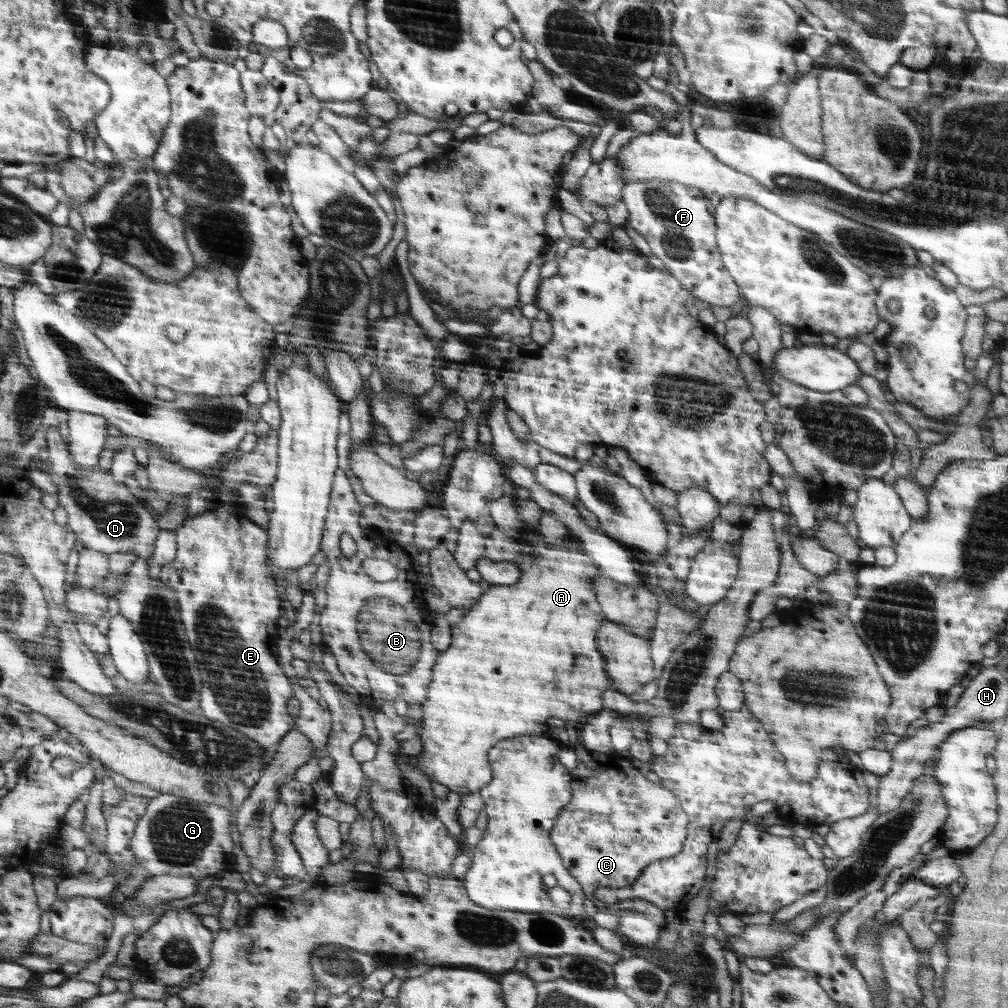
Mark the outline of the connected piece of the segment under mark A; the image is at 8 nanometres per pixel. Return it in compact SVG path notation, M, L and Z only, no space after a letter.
M529 533L525 536L521 534L516 537L523 537L530 544L534 544L534 560L528 557L518 557L515 562L518 568L521 568L521 578L518 584L513 585L491 585L489 589L485 590L478 600L471 606L471 609L465 612L465 615L456 624L451 625L451 643L446 650L439 652L435 665L432 669L430 685L428 686L427 702L424 702L420 708L423 712L422 731L420 732L420 744L422 744L422 753L416 755L416 765L414 767L422 771L429 780L436 781L438 784L444 784L451 791L457 792L459 795L479 791L485 787L490 780L493 779L492 766L489 762L489 750L492 749L498 740L504 738L512 738L518 735L533 735L543 734L546 729L546 722L549 718L556 718L566 723L565 730L570 735L570 745L574 747L572 741L574 730L578 730L578 722L580 718L584 718L584 714L590 714L594 710L604 708L600 694L604 690L608 690L608 676L604 672L604 658L598 652L598 644L596 640L596 632L603 624L603 620L608 618L603 613L600 604L594 598L592 592L592 578L598 576L598 566L590 560L590 556L576 544L577 539L572 539L572 542L566 544L546 544L546 540L540 533Z

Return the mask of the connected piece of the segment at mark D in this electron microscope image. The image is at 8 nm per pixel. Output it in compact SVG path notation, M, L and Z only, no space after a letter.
M50 429L46 440L48 472L58 488L58 506L64 508L68 515L67 527L74 529L86 549L107 555L133 552L144 561L148 560L154 552L155 540L161 529L138 498L127 490L126 483L116 482L111 469L100 466L94 467L88 474L81 473L59 429Z

